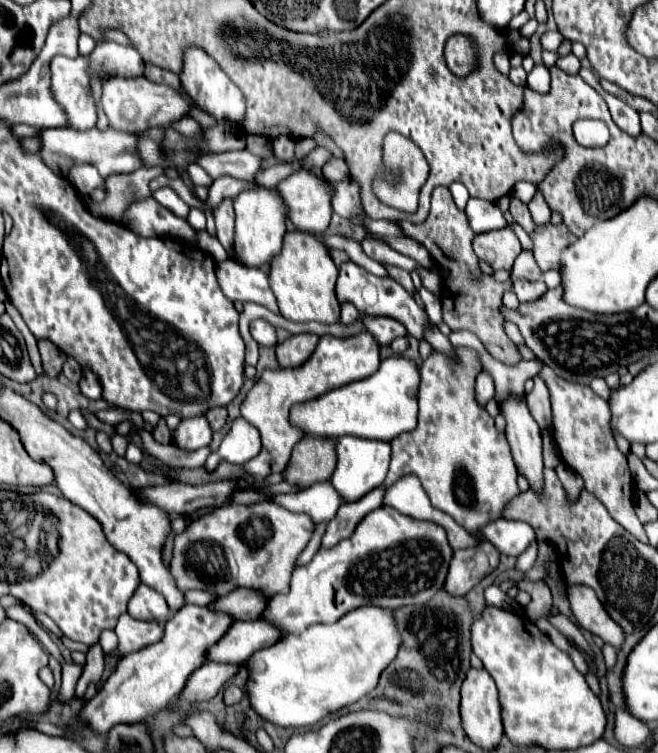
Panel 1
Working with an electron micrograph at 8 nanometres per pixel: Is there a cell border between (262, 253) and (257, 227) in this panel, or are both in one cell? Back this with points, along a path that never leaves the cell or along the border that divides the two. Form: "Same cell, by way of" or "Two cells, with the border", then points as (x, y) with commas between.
Same cell, by way of (262, 240)

